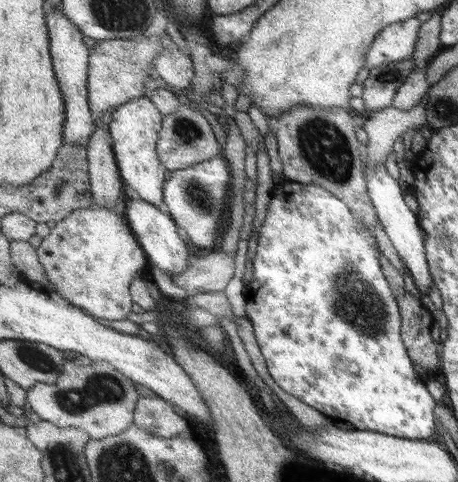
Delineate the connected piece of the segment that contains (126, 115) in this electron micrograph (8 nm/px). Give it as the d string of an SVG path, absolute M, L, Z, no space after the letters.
M144 96L115 107L112 116L114 119L108 125L113 138L111 148L122 182L130 186L140 199L164 209L164 213L170 215L163 198L163 184L167 178L167 171L160 164L157 154L157 141L162 128L161 122L164 120L163 114L148 97Z

